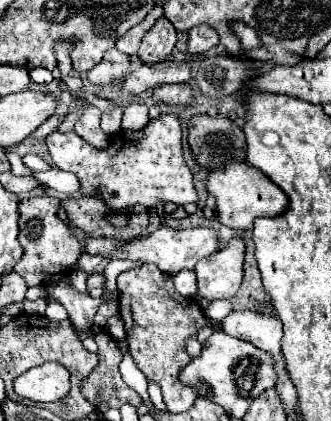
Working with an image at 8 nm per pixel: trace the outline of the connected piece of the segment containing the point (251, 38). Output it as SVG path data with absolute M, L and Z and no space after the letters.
M233 22L231 28L233 28L233 32L241 38L241 48L243 48L243 50L251 50L251 48L255 48L255 46L261 46L261 44L259 44L259 38L257 38L257 34L255 34L253 28L249 28L249 26L241 24L241 22Z

